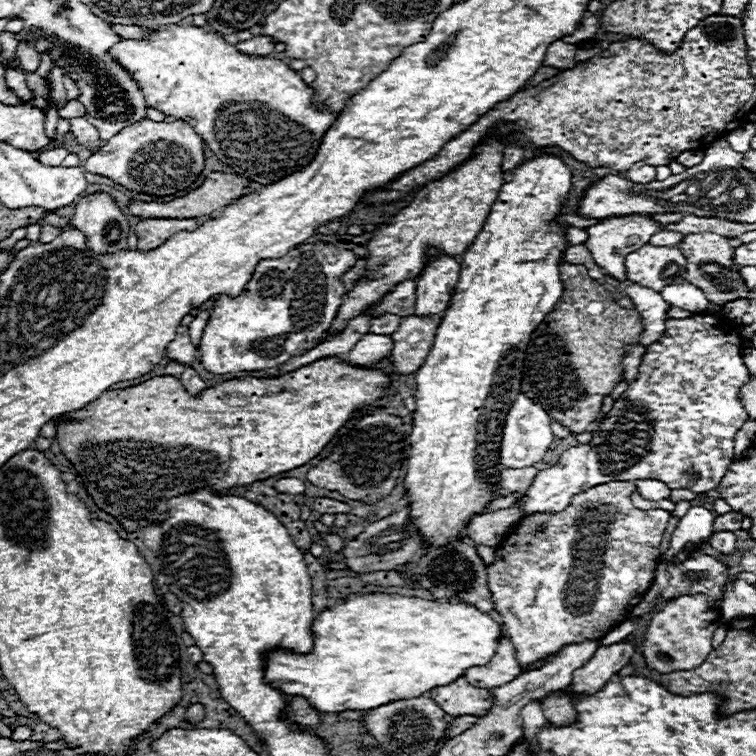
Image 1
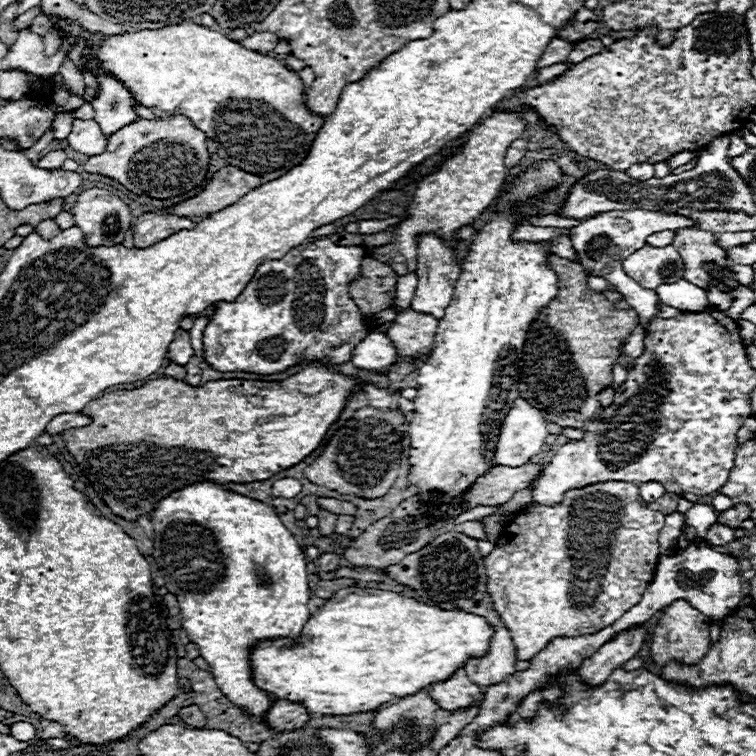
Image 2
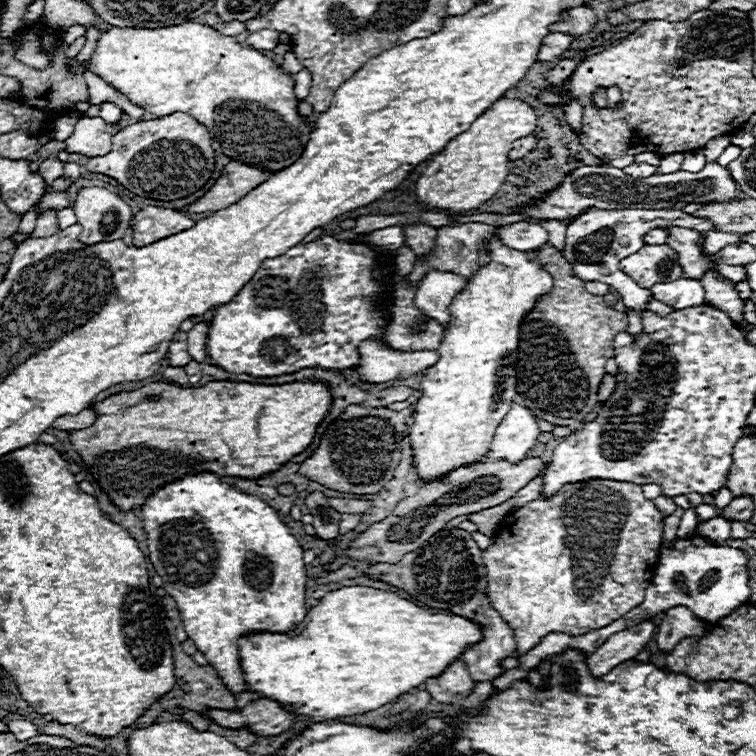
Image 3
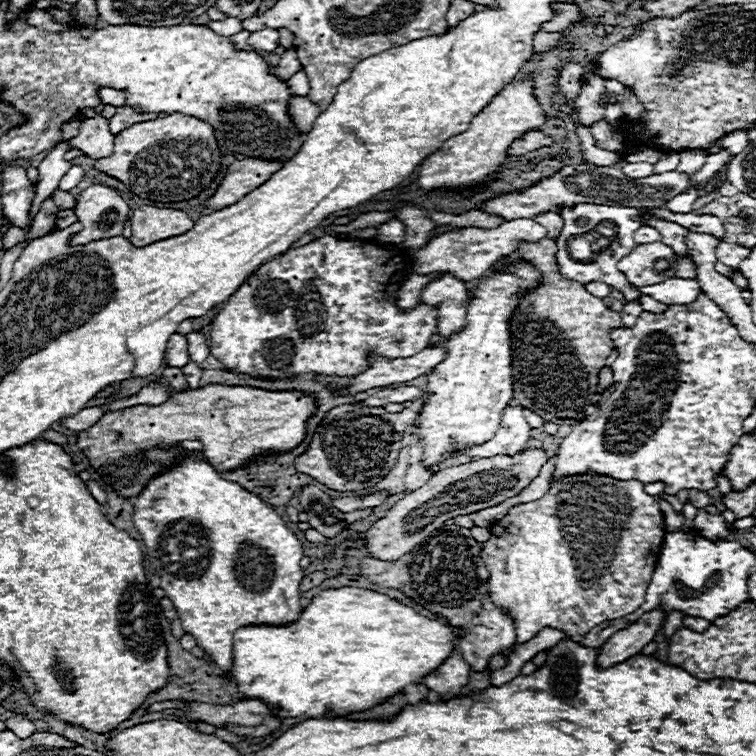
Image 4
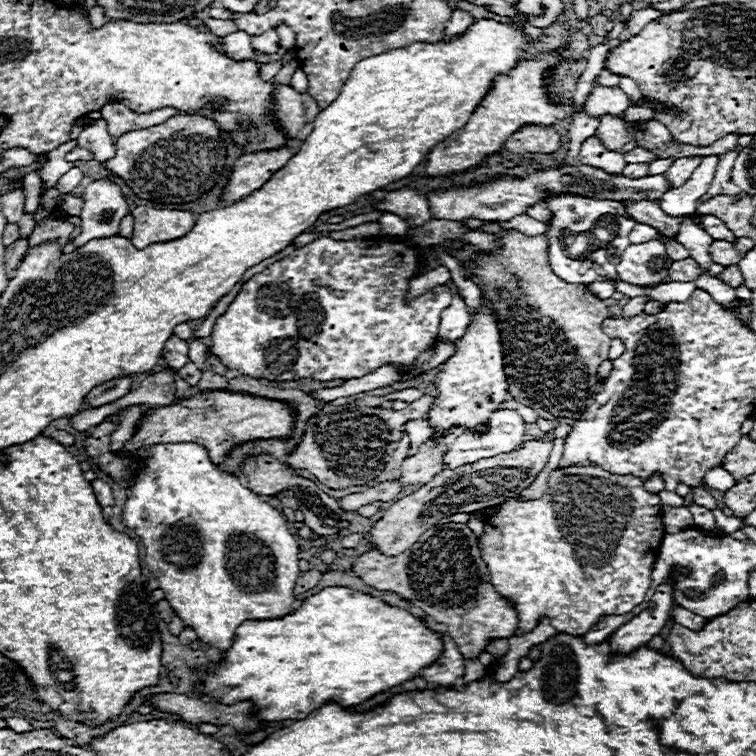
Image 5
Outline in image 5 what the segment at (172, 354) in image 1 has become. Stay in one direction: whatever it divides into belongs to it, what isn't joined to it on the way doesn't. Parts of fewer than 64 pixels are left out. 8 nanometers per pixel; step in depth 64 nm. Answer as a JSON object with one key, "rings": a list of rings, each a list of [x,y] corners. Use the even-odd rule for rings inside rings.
{"rings":[[[170,336],[168,344],[164,346],[164,360],[168,368],[180,370],[184,364],[188,364],[188,342],[180,340],[178,336]]]}

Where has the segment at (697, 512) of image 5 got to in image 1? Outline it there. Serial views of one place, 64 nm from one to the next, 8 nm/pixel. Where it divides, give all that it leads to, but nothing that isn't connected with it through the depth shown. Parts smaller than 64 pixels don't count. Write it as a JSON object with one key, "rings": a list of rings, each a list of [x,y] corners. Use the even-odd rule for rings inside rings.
{"rings":[[[718,532],[710,538],[710,546],[720,554],[732,554],[736,550],[736,536],[732,532]]]}

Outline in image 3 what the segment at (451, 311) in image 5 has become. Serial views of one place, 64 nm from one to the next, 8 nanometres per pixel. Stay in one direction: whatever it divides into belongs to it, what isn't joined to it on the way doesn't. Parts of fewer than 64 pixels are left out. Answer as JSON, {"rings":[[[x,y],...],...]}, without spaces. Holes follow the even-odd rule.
{"rings":[[[428,270],[416,288],[414,304],[426,316],[438,320],[444,326],[450,320],[448,306],[452,304],[456,292],[464,288],[464,284],[466,280],[454,272]]]}

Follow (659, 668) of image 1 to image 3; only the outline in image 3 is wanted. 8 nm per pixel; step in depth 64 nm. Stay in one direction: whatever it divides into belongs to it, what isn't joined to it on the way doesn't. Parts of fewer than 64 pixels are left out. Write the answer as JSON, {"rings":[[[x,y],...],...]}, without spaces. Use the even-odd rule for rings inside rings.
{"rings":[[[674,606],[662,614],[662,620],[658,624],[656,644],[662,654],[670,654],[676,644],[680,644],[684,638],[700,638],[706,634],[706,622],[692,614],[686,606]]]}

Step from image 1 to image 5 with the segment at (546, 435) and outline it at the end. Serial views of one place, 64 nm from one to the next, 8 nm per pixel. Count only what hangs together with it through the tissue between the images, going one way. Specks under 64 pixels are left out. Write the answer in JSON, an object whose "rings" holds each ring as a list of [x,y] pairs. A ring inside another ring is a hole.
{"rings":[[[498,410],[492,414],[490,430],[476,438],[472,432],[460,434],[452,448],[444,454],[444,462],[450,468],[458,468],[464,464],[472,464],[480,458],[492,458],[496,454],[514,452],[524,444],[526,424],[516,410]]]}

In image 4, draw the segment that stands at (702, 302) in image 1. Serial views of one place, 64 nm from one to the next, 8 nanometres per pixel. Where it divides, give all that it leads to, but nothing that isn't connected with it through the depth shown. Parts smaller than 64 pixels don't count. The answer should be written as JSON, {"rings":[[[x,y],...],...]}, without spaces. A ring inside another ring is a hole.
{"rings":[[[670,278],[666,282],[654,284],[650,288],[640,288],[642,294],[652,296],[654,300],[668,304],[668,306],[686,306],[692,304],[698,294],[702,292],[702,288],[698,286],[698,282],[694,278]]]}

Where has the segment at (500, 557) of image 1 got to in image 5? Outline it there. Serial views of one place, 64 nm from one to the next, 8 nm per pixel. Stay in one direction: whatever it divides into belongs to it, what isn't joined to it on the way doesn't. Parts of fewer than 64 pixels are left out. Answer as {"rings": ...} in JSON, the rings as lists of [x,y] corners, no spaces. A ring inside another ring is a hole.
{"rings":[[[584,466],[584,468],[556,468],[552,474],[550,474],[550,480],[548,480],[548,490],[544,492],[542,498],[538,500],[528,500],[528,502],[522,502],[522,500],[506,500],[502,506],[500,506],[500,512],[490,516],[484,524],[484,536],[478,540],[480,544],[480,554],[482,554],[482,560],[486,562],[488,570],[490,570],[490,580],[492,580],[492,586],[494,590],[510,600],[518,612],[518,630],[516,634],[522,636],[522,634],[528,634],[532,632],[542,618],[548,618],[550,624],[558,630],[558,632],[566,632],[566,634],[572,634],[572,636],[584,636],[602,616],[620,616],[620,614],[628,614],[634,610],[634,606],[638,606],[640,602],[644,602],[644,596],[646,596],[646,590],[650,588],[650,574],[652,574],[652,566],[656,562],[656,556],[658,556],[658,550],[660,550],[660,542],[662,542],[662,536],[664,536],[664,522],[662,522],[662,504],[660,504],[660,498],[658,494],[650,494],[644,490],[644,482],[636,476],[612,476],[610,472],[604,472],[602,468],[596,468],[596,466]]]}

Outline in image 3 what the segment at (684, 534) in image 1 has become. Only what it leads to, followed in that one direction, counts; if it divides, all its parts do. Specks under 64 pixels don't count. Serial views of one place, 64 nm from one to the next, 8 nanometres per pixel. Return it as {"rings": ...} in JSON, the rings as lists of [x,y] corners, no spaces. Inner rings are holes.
{"rings":[[[700,504],[694,508],[694,512],[696,512],[697,522],[710,520],[718,515],[716,507],[710,504]]]}

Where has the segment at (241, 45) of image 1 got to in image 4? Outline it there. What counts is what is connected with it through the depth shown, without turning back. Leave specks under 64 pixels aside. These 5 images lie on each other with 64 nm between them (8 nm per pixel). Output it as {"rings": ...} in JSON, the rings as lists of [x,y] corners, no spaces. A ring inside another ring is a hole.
{"rings":[[[260,30],[252,32],[248,44],[260,52],[274,52],[278,48],[278,30]]]}

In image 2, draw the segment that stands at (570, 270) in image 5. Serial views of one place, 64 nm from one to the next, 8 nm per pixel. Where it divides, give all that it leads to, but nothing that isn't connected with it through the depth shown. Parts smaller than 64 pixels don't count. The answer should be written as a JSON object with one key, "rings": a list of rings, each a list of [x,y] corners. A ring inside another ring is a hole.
{"rings":[[[626,210],[626,212],[608,212],[600,216],[592,216],[582,220],[580,226],[572,228],[572,246],[578,250],[580,264],[586,268],[586,272],[596,272],[598,276],[604,276],[608,282],[616,286],[616,290],[624,296],[624,300],[638,312],[640,324],[646,328],[652,318],[660,314],[658,304],[660,298],[654,290],[642,288],[638,282],[634,282],[622,268],[622,260],[636,252],[636,248],[642,248],[646,244],[646,238],[652,232],[662,230],[678,230],[678,228],[690,228],[692,222],[684,216],[672,216],[672,214],[660,214],[660,212],[644,212],[644,210]]]}

